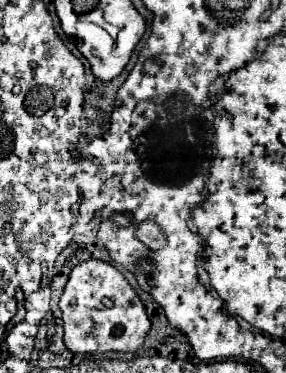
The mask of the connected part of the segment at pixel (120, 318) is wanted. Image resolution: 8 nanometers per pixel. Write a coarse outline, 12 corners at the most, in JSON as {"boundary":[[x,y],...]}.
{"boundary":[[98,259],[60,297],[72,353],[136,353],[150,329],[140,295]]}

